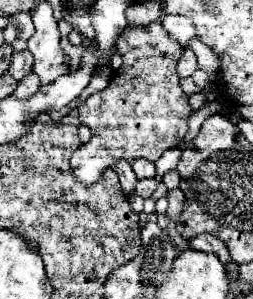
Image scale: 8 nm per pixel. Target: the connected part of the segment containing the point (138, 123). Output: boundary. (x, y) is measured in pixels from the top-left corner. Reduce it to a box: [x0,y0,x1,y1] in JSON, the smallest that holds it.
[71,22,193,184]

